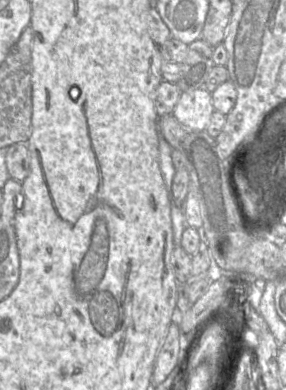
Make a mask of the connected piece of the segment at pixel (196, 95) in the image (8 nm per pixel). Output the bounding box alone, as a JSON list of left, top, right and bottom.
[172,87,214,131]

